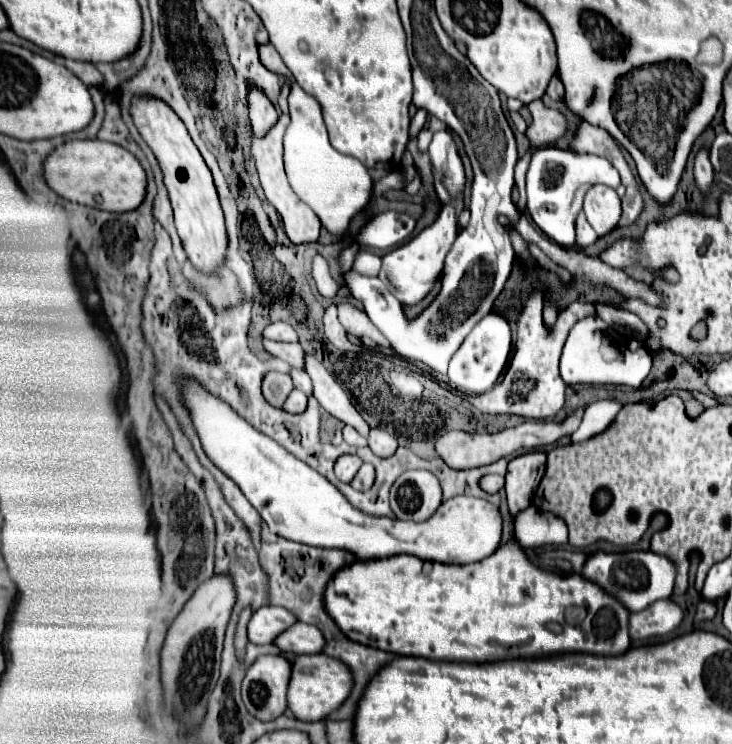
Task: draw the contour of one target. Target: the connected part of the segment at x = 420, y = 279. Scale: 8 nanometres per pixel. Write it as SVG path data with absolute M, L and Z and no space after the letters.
M445 203L439 217L433 225L423 229L415 239L409 243L389 251L383 255L383 267L381 267L381 279L387 285L387 289L403 303L403 305L419 305L435 287L435 283L441 277L443 261L457 237L457 219L455 219L455 205Z

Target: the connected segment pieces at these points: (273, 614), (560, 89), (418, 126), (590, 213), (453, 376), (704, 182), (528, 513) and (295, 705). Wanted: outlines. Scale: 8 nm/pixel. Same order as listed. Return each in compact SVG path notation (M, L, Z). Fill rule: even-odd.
M265 605L257 609L249 619L249 625L247 625L249 641L255 645L267 645L295 621L297 619L287 609Z
M553 75L553 79L549 81L547 95L549 95L553 101L563 101L563 97L565 97L565 87L563 87L563 83L561 83L561 79L559 79L557 75Z
M418 109L416 114L411 118L409 128L410 140L417 137L418 133L424 128L428 118L428 113L424 109Z
M593 185L585 195L583 211L597 235L603 237L611 233L621 219L621 197L611 187Z
M497 313L485 315L473 327L473 331L465 337L461 347L455 351L455 355L449 363L449 373L447 373L449 385L465 395L481 395L481 393L489 391L495 385L495 381L499 379L499 375L503 373L511 347L513 347L513 329L507 323L507 319Z
M701 147L695 155L695 181L703 193L709 191L713 183L713 167L709 163L709 151L705 147Z
M527 507L515 515L515 539L523 549L535 549L543 545L565 545L567 525L553 513Z
M323 653L299 655L293 661L293 669L291 669L291 681L287 689L287 707L299 721L321 721L347 699L351 685L353 685L351 671L341 661Z

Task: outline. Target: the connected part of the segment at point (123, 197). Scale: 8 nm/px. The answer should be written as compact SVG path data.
M69 139L57 149L53 149L43 161L43 179L59 197L113 211L123 213L139 207L145 197L145 171L141 163L123 147L99 139Z

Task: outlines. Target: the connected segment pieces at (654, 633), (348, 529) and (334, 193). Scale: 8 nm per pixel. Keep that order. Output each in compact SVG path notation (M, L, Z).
M661 599L647 609L629 615L629 637L633 643L651 637L665 637L673 633L681 623L683 609L671 599Z
M183 375L179 377L179 385L183 405L189 411L205 455L239 485L273 533L313 547L347 549L355 553L357 559L407 553L427 561L463 565L481 561L499 549L503 519L499 507L487 499L471 495L451 497L423 523L369 517L351 507L339 489L323 475L287 453L271 437L253 429L253 425L249 425L231 405L225 405L221 397L213 397L197 379Z
M297 83L291 85L289 113L291 123L283 137L283 161L289 185L297 193L297 197L315 211L329 233L343 235L349 227L349 221L369 203L373 179L361 161L349 155L341 155L331 147L319 103Z

